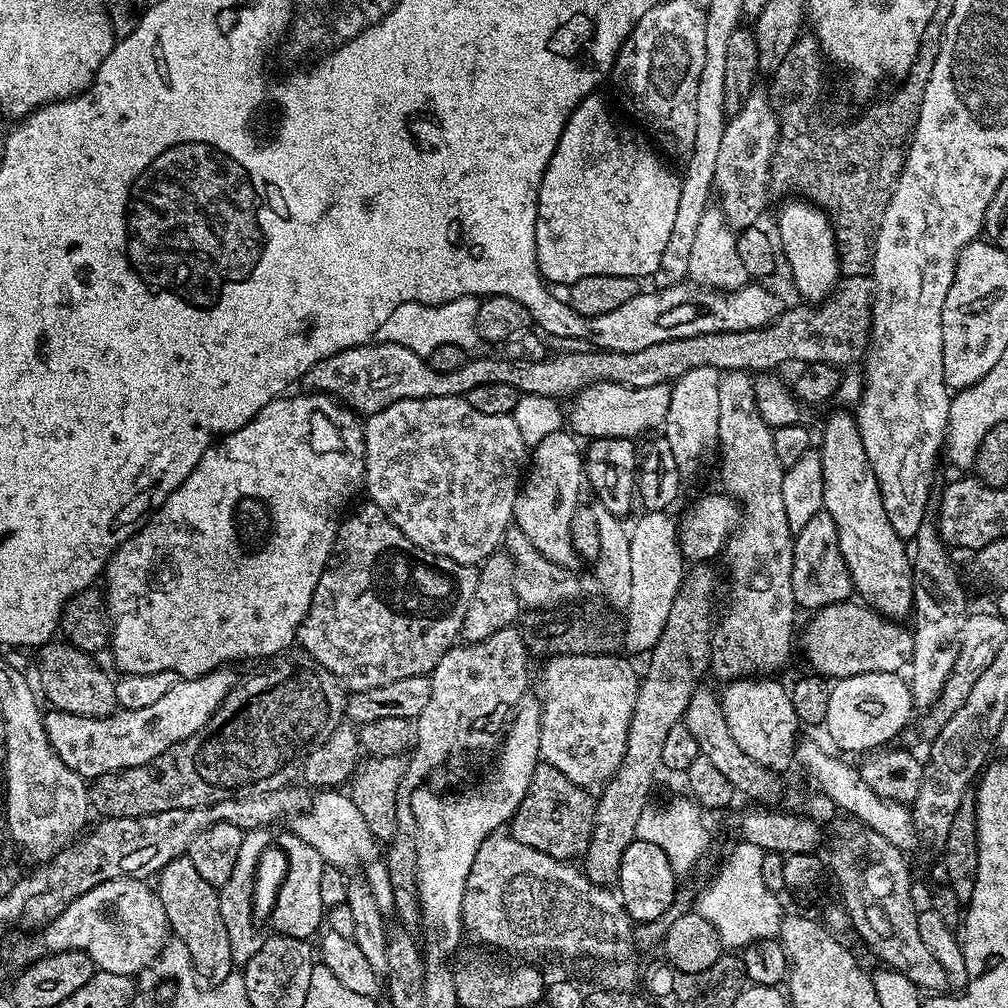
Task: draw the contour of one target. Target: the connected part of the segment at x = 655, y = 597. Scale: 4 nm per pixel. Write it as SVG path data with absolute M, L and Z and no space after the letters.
M644 512L641 517L630 528L631 593L629 606L622 620L623 647L632 652L648 654L658 638L662 638L662 630L666 630L670 606L674 606L674 598L684 580L686 561L680 552L677 521L671 520L668 512Z

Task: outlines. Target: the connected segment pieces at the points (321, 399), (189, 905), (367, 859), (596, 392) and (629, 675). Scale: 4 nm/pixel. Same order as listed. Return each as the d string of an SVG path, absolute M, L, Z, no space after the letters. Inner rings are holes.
M323 394L304 395L308 396L296 396L293 400L288 400L289 398L271 400L253 420L246 422L246 426L242 426L242 430L234 430L229 436L217 439L216 443L206 450L206 454L202 454L198 466L185 478L182 486L178 486L178 490L174 490L170 494L170 498L166 498L166 502L162 502L162 506L151 513L133 531L132 537L125 544L121 544L108 557L102 573L102 585L104 584L104 588L102 587L102 595L106 601L110 621L110 653L112 652L117 666L121 668L119 670L121 673L154 674L155 672L175 672L177 677L191 678L193 676L202 676L207 672L213 672L216 668L231 665L233 663L231 660L256 660L259 656L271 658L293 647L298 626L302 622L302 618L306 618L306 614L310 610L310 602L312 601L312 595L316 589L318 578L322 578L325 568L328 567L328 557L332 555L332 549L336 546L336 532L340 529L341 519L346 512L344 504L351 502L352 495L356 491L361 491L364 482L364 455L366 454L366 446L364 445L364 420L357 413L333 397Z
M186 858L172 860L160 869L154 887L159 896L164 913L168 919L168 927L175 939L181 940L190 954L192 973L197 981L206 988L223 986L226 978L233 975L234 965L230 958L230 938L226 938L226 926L222 926L222 914L218 914L217 885L206 882L198 870L194 870L194 862Z
M320 790L311 797L310 810L297 815L291 821L291 831L296 833L302 842L310 842L314 850L335 868L349 870L355 864L364 863L364 876L368 889L372 891L376 904L381 910L388 910L392 905L392 887L390 874L382 859L382 848L370 826L366 826L366 818L358 814L358 806L354 806L351 795L340 790ZM293 823L293 824L292 824ZM380 847L380 848L379 848Z
M599 381L584 388L571 401L566 422L573 435L585 439L598 437L626 437L635 439L638 434L652 428L659 429L670 410L673 398L672 384L658 383L650 387L630 387L622 383Z
M617 654L615 656L554 656L547 661L548 664L544 668L544 673L541 674L540 680L544 683L544 689L538 692L538 699L541 708L541 742L540 755L543 763L554 766L554 770L558 770L566 778L570 778L570 782L577 784L579 788L586 788L589 790L599 789L601 786L608 783L612 779L612 775L618 770L618 766L622 762L622 758L626 754L626 744L628 742L628 731L632 722L632 715L636 706L636 695L640 689L640 682L642 679L641 673L636 672L636 668L628 660L623 660L623 655Z

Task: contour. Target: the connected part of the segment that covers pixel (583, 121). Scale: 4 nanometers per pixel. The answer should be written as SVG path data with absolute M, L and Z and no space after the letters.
M600 94L587 96L570 114L566 126L562 130L562 138L558 138L558 146L550 158L550 166L546 166L546 174L542 174L542 186L538 194L538 214L536 215L536 261L540 267L540 275L553 285L571 285L578 278L590 278L594 274L610 274L611 276L651 277L658 270L658 262L662 259L662 249L670 239L670 230L674 226L674 217L678 210L678 194L680 193L680 176L672 173L665 161L658 155L655 147L643 144L640 140L620 140L620 132L612 121L612 112Z

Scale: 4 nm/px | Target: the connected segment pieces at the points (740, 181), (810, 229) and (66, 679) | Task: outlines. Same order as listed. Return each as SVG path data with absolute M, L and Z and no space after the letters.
M753 90L744 99L744 105L727 117L724 133L722 134L722 146L718 149L718 163L714 165L714 178L716 179L714 192L718 200L720 196L718 207L733 229L753 227L759 221L756 219L763 214L764 207L768 204L772 158L778 151L776 147L778 137L780 137L780 120L763 91Z
M792 198L789 204L781 206L776 228L778 248L783 259L784 256L788 259L788 268L792 271L792 284L800 295L799 299L804 302L828 299L836 291L842 276L842 257L828 213L803 198Z
M51 640L41 645L38 655L38 680L39 691L45 696L48 706L55 711L82 714L84 717L104 717L117 709L116 685L113 677L109 677L98 665L89 653L78 650L77 647L67 641Z

